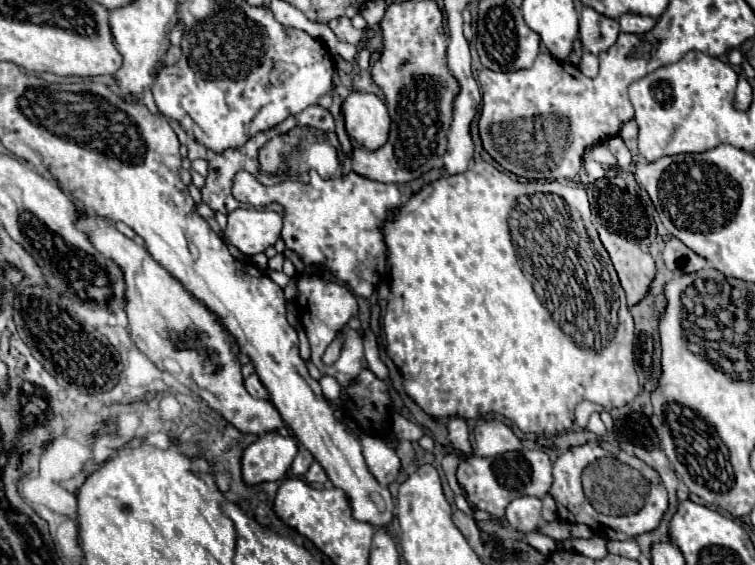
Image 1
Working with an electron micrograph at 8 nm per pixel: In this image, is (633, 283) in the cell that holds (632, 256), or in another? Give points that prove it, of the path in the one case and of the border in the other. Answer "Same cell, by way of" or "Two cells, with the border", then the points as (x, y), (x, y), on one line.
Same cell, by way of (631, 270)

